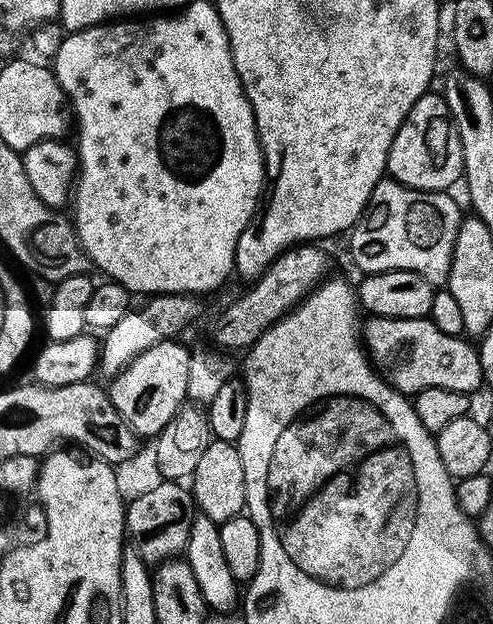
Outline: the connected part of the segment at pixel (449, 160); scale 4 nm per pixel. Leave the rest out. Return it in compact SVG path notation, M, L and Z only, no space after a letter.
M428 91L412 103L404 123L396 131L392 139L392 147L388 151L386 160L386 173L389 180L399 181L404 187L419 189L425 193L440 193L453 190L453 185L463 180L462 172L462 148L460 147L460 135L456 131L456 123L450 114L450 108L446 102L445 96L441 92Z

